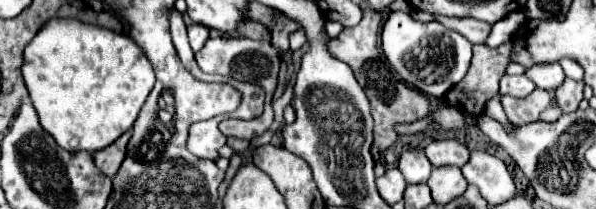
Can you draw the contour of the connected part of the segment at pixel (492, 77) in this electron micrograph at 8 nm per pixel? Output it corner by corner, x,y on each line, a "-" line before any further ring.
511,41
503,43
497,49
489,49
487,45
475,45
467,77
463,77
461,83
457,83
449,93
445,93
439,99
439,107
455,107
465,115
479,117
483,113
483,109
485,109
485,103
493,95
499,93
499,79
505,75
505,67
509,65
509,57
511,57

